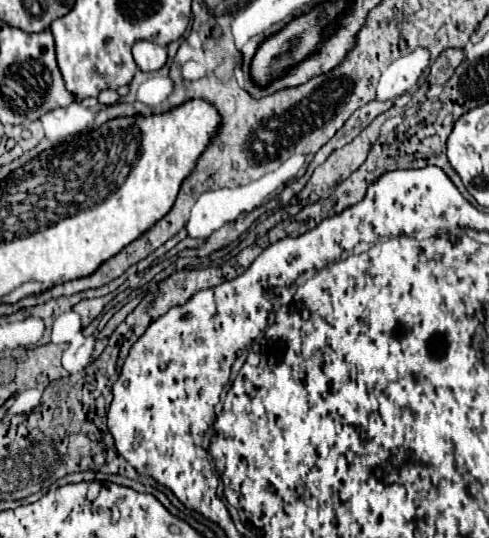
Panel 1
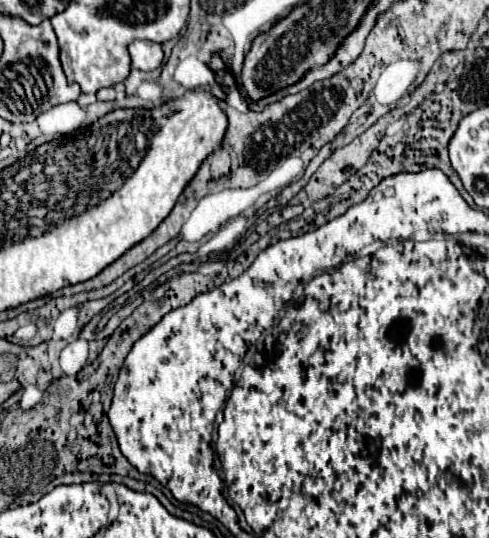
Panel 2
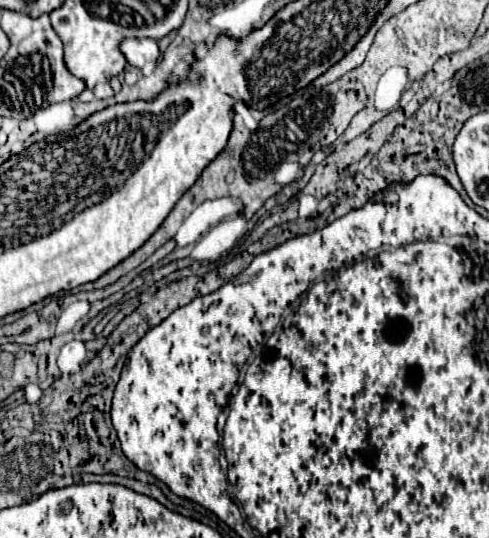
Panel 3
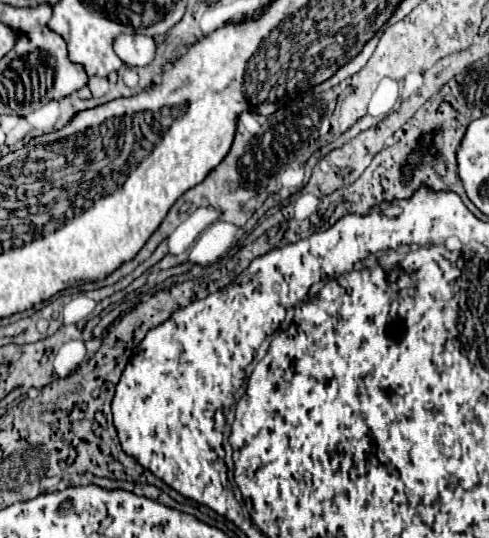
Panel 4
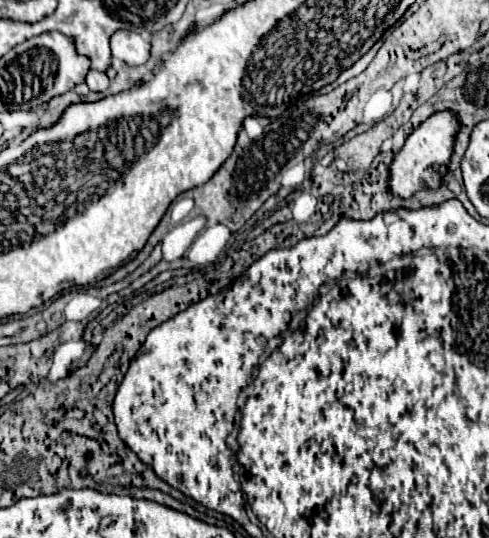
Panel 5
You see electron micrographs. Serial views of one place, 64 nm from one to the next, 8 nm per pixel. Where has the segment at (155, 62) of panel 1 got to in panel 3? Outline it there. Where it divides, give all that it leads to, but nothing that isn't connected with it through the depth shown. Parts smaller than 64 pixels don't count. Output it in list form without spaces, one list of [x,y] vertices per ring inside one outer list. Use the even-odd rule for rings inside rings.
[[[124,38],[120,42],[120,52],[124,52],[126,62],[134,68],[144,68],[160,58],[158,44],[152,38]]]

